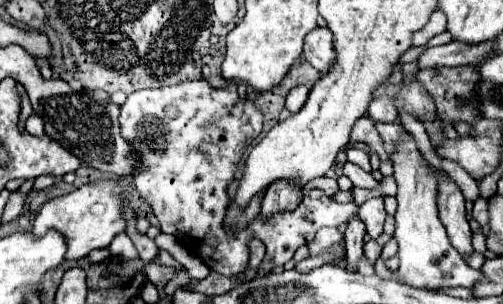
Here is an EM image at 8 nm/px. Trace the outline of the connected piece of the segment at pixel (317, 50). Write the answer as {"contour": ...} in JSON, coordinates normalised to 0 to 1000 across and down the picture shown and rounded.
{"contour":[[[630,92],[618,112],[610,112],[602,184],[638,243],[650,243],[666,211],[666,151],[662,151],[658,99],[654,92]]]}

